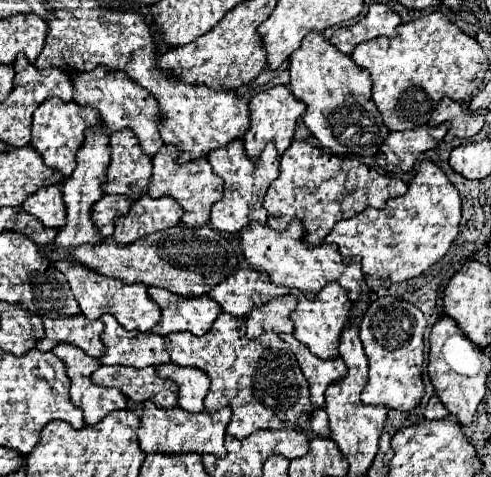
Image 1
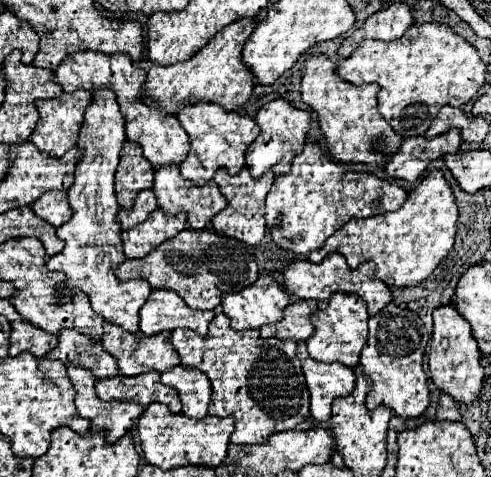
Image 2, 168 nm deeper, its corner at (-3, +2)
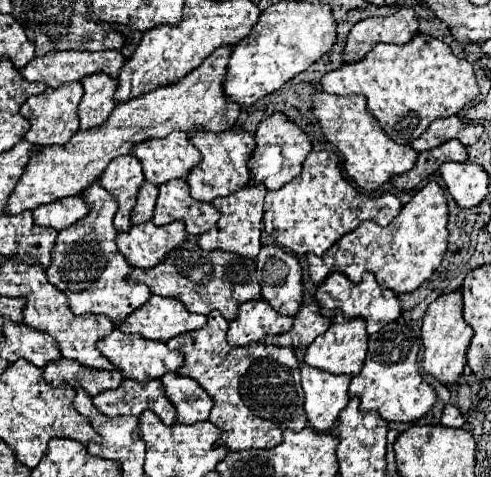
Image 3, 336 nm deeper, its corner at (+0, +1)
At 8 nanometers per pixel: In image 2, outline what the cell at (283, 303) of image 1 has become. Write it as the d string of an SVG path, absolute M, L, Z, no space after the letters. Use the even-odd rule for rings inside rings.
M298 300L284 310L284 320L276 324L266 324L264 328L260 328L260 336L266 336L266 338L274 336L282 340L304 342L314 334L312 314L316 310L318 310L316 300Z

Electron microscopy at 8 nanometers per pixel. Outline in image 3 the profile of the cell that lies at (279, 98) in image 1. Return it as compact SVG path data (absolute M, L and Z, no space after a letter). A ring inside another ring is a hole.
M275 111L273 115L265 117L255 133L255 141L257 147L253 149L247 167L251 173L251 179L255 183L265 183L267 189L279 189L285 183L289 183L293 177L297 177L301 173L301 165L307 157L307 153L311 151L311 141L307 137L305 131L301 131L301 127L297 123L293 123L291 119L287 119L287 115Z

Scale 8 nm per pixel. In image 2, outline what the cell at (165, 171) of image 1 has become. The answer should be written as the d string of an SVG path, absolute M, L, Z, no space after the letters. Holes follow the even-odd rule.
M168 166L168 168L160 168L156 170L156 178L154 178L154 192L158 198L158 206L162 208L162 212L166 212L168 216L176 216L178 212L186 212L188 214L188 226L192 230L206 230L210 220L224 210L226 200L220 194L218 186L214 182L208 182L206 186L196 188L190 180L184 180L180 176L178 166Z

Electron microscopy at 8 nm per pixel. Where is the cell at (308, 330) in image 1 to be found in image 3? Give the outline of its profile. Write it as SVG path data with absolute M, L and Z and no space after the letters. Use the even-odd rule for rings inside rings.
M337 313L331 321L331 327L317 337L305 351L303 361L315 369L323 369L329 373L345 373L345 375L357 375L363 367L367 355L367 331L365 331L365 323L359 319L349 319L343 313Z

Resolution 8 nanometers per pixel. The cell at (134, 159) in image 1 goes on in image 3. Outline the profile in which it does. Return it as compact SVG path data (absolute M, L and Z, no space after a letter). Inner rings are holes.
M133 155L117 157L109 163L105 173L101 175L101 185L117 199L119 209L115 213L115 227L119 231L127 231L131 227L131 211L135 207L137 191L143 185L143 169L141 161Z

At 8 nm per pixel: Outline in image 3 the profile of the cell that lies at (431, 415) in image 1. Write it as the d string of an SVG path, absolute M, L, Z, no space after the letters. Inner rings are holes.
M449 403L449 405L443 409L443 415L441 415L441 425L459 429L463 423L465 423L465 419L463 419L461 411L459 411L455 405L451 405L451 403Z

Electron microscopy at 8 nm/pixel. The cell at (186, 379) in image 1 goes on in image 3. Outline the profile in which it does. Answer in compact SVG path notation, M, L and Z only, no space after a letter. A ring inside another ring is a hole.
M165 373L161 377L161 383L165 387L165 395L173 401L177 409L177 421L179 423L197 423L207 421L209 411L213 407L211 397L197 385L197 381L189 377L181 377L177 373Z

